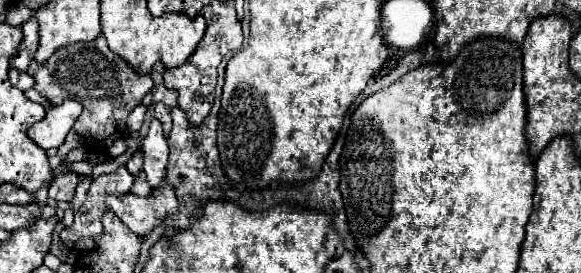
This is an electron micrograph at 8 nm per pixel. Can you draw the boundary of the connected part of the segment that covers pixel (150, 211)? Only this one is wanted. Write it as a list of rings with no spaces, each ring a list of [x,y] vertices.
[[[162,182],[162,186],[156,188],[148,198],[134,194],[116,198],[110,194],[106,198],[106,204],[140,238],[160,226],[168,216],[178,214],[178,200],[168,182]]]

